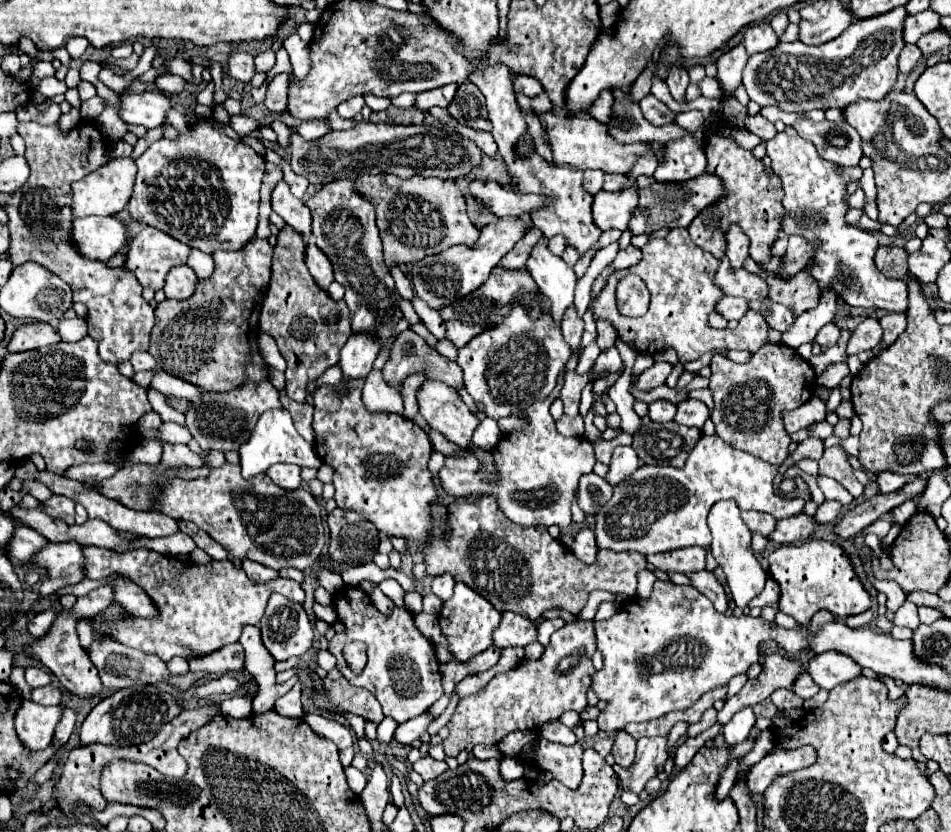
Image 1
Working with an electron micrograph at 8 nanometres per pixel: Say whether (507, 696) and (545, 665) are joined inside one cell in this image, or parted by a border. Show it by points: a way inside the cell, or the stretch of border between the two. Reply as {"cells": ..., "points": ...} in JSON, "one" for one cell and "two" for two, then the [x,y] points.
{"cells":"one","points":[[526,686]]}

